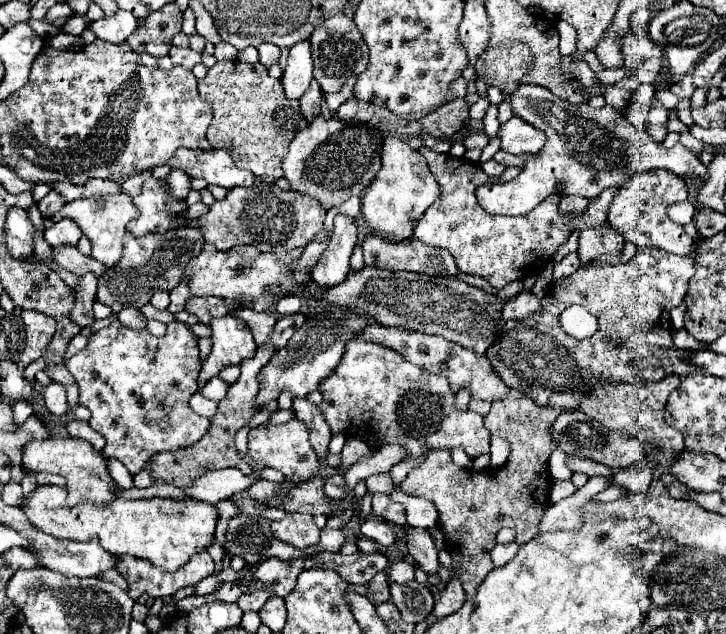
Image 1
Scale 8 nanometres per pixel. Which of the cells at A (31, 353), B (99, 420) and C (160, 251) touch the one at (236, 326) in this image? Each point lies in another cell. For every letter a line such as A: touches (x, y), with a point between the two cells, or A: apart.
A: apart
B: touches (198, 376)
C: apart

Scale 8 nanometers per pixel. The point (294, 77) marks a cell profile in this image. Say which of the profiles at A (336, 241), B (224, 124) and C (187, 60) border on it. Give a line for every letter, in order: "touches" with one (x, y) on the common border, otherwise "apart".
A: apart
B: touches (284, 91)
C: apart

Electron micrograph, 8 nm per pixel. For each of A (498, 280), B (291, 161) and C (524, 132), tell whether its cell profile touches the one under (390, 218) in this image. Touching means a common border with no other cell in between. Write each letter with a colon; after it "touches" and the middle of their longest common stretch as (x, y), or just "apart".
A: touches (435, 181)
B: touches (379, 168)
C: apart

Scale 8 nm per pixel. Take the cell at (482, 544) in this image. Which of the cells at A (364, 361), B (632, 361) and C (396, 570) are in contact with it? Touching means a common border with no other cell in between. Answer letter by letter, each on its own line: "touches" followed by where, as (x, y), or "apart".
A: touches (486, 427)
B: touches (536, 401)
C: apart

